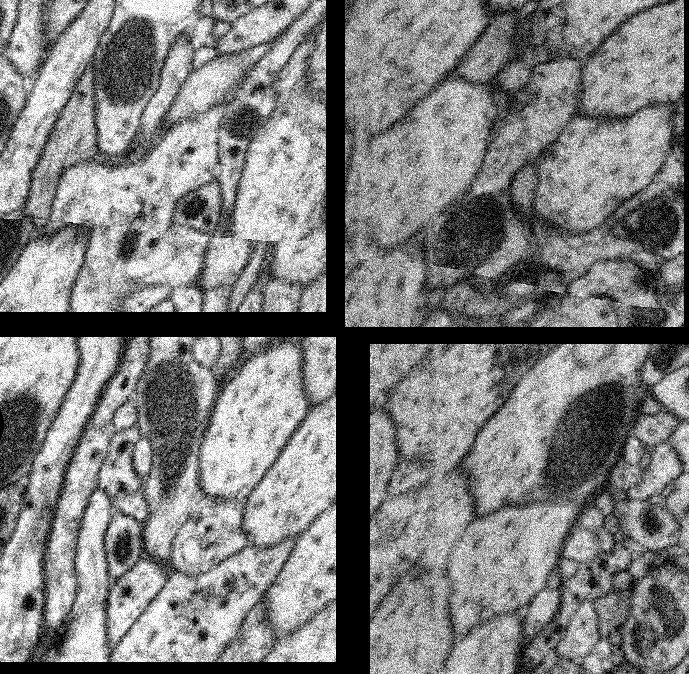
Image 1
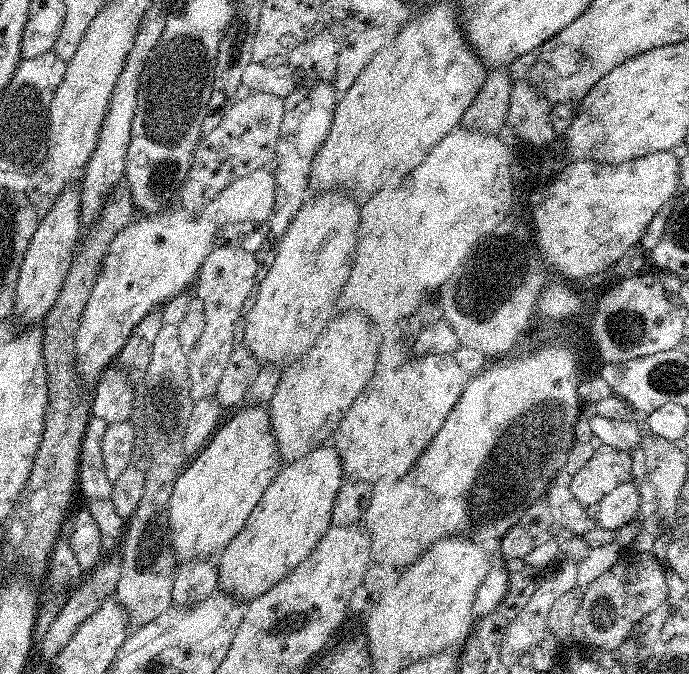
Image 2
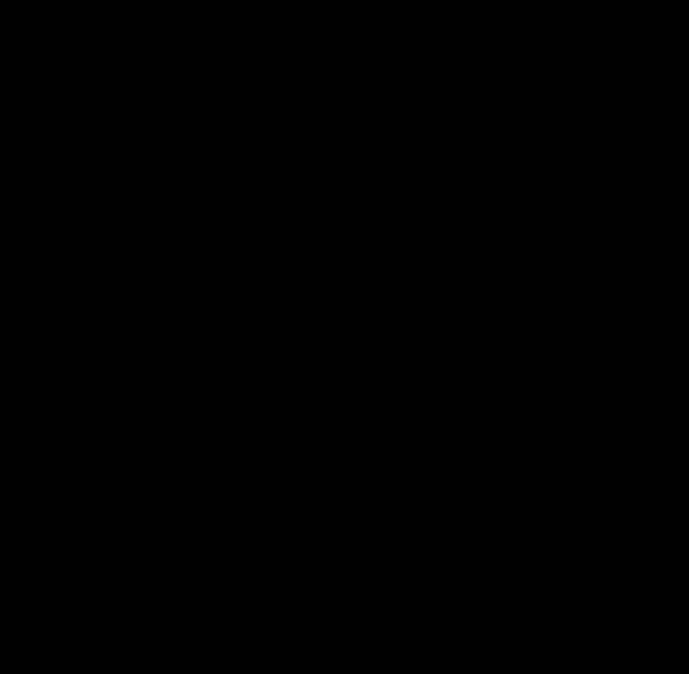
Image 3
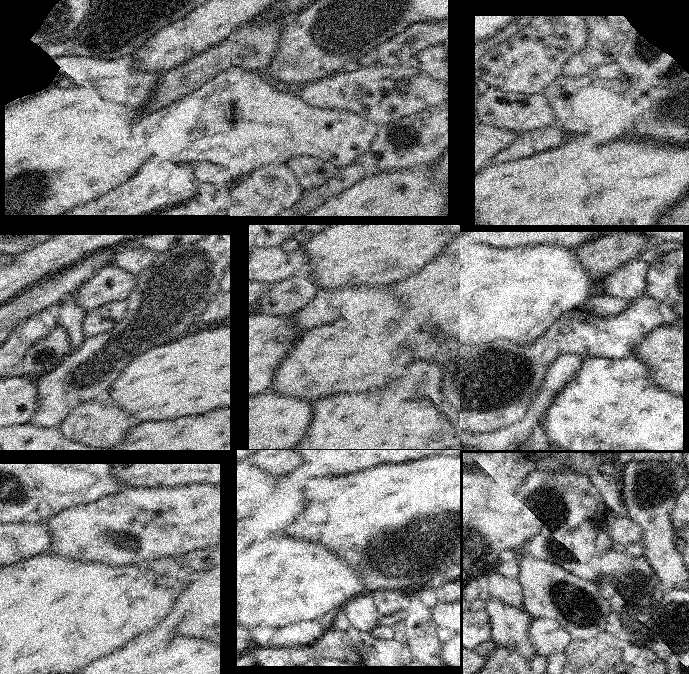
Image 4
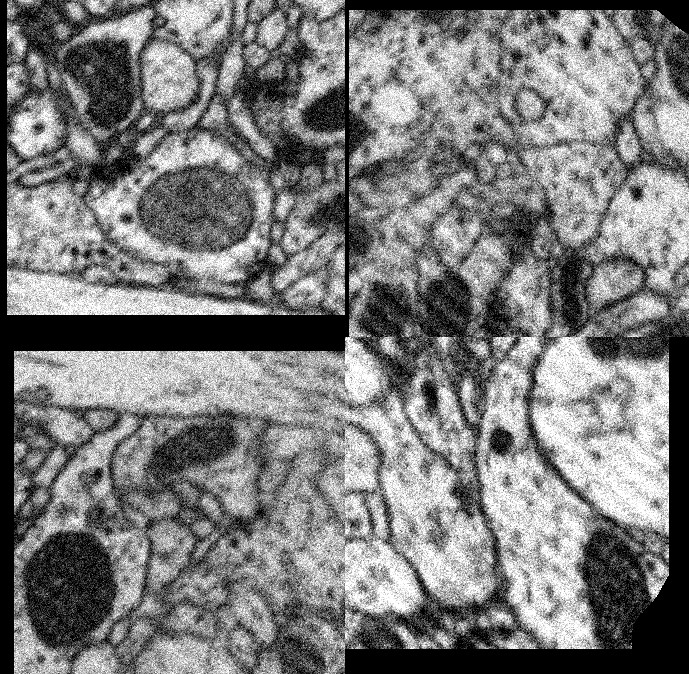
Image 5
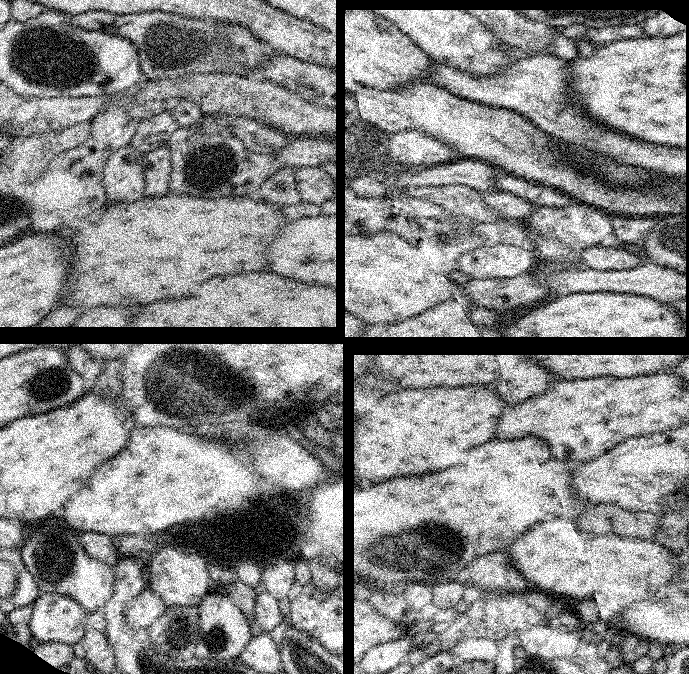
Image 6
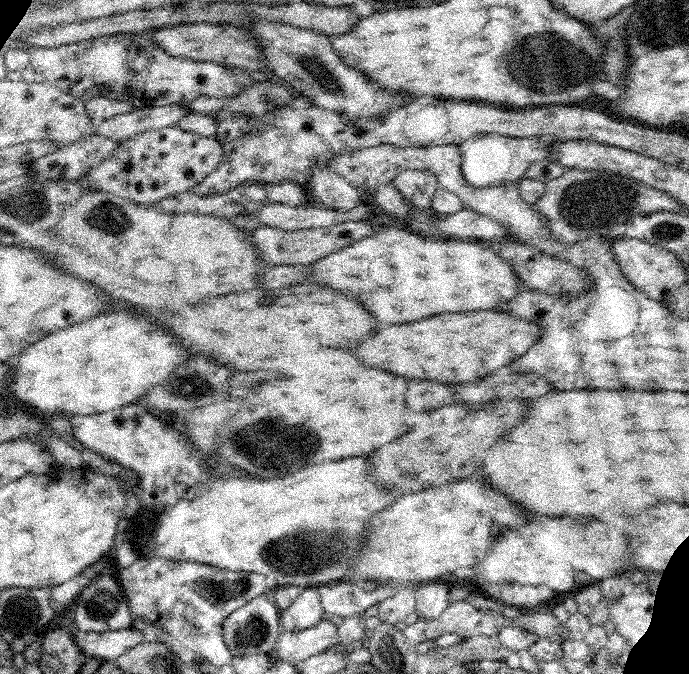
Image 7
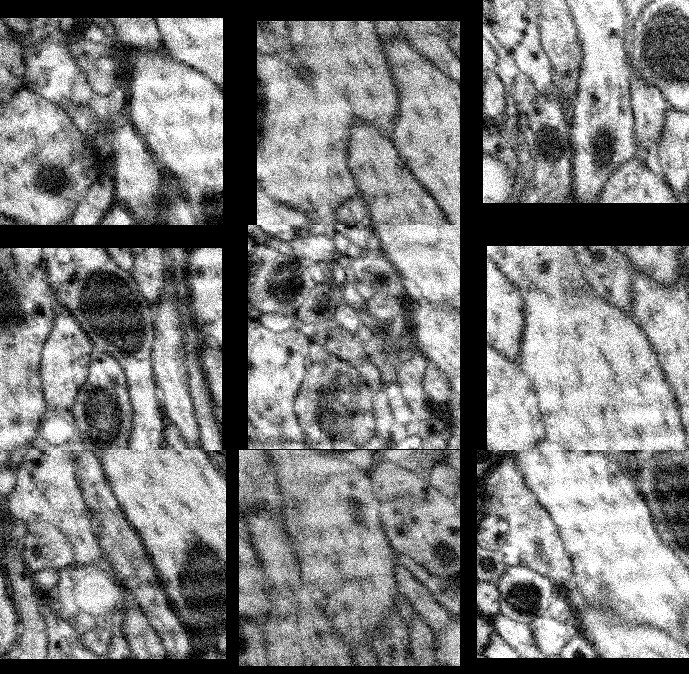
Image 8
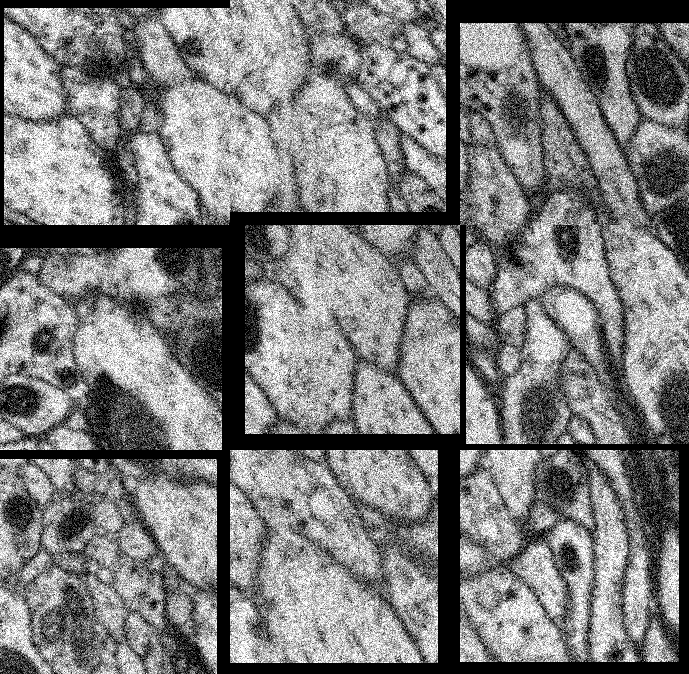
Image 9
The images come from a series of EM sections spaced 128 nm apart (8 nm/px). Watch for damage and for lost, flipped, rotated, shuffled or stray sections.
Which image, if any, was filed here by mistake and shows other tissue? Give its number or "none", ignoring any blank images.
5

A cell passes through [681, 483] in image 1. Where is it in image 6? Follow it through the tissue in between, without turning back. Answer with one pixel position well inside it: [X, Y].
[377, 662]

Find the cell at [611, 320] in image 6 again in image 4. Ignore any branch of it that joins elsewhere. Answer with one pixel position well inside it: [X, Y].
[216, 367]

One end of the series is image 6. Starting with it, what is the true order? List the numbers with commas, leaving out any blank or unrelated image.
6, 2, 4, 1, 9, 7, 8

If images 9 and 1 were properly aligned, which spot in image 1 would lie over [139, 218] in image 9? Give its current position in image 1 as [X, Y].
[524, 197]

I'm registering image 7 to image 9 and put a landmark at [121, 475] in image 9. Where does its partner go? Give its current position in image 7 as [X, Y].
[367, 582]

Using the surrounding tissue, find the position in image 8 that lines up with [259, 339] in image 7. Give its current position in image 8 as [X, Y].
[331, 58]

